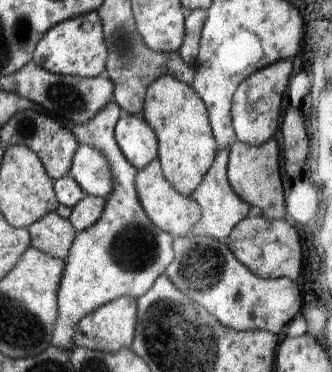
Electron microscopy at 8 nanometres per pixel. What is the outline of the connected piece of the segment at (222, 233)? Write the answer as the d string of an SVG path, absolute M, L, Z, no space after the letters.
M228 148L217 150L214 162L209 171L204 175L203 181L196 190L191 192L191 198L201 208L200 220L193 226L191 234L207 236L226 243L233 228L248 217L251 206L239 198L232 190L227 177L227 166L229 161Z

